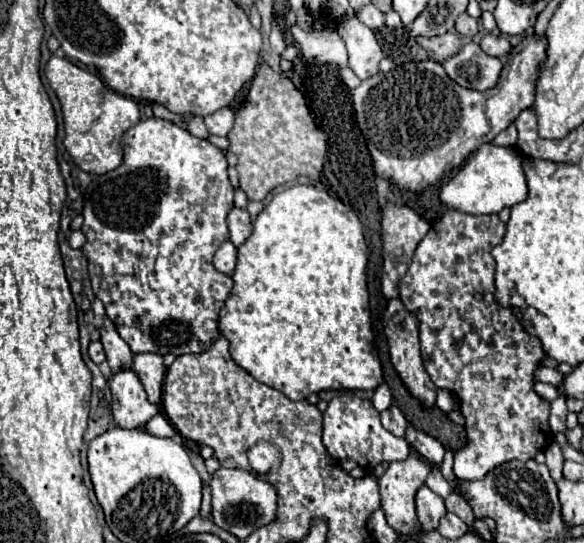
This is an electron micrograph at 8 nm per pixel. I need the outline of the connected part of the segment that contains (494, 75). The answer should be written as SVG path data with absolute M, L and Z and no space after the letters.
M468 42L456 56L444 62L444 70L464 88L488 90L496 86L502 62L494 56L488 56L476 42Z

